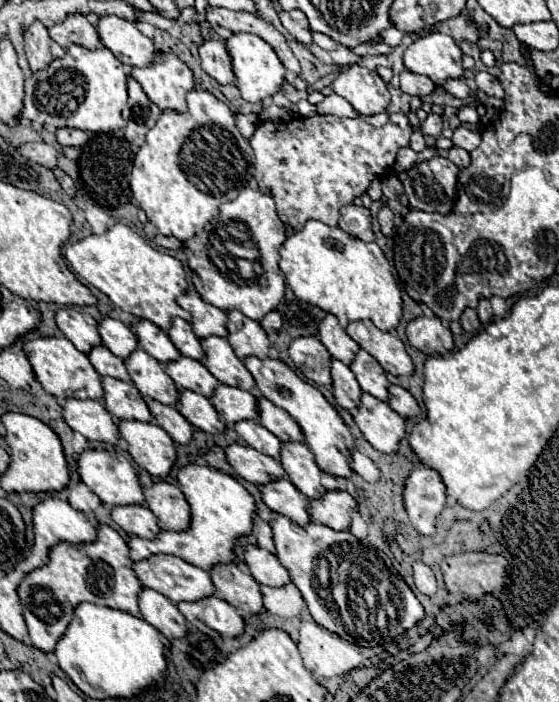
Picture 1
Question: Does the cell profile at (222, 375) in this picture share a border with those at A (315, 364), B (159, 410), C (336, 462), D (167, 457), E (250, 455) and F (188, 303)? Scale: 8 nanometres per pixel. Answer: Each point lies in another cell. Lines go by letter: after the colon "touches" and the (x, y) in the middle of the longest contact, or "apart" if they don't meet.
A: apart
B: apart
C: touches (250, 373)
D: apart
E: apart
F: touches (213, 334)

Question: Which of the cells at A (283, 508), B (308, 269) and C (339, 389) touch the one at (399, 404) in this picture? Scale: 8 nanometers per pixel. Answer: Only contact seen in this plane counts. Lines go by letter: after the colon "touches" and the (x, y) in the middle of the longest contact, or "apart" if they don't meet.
A: apart
B: apart
C: apart

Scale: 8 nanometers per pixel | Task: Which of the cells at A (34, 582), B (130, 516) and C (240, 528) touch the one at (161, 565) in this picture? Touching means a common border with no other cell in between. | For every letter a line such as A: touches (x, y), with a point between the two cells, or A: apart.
A: touches (135, 575)
B: apart
C: touches (175, 556)

